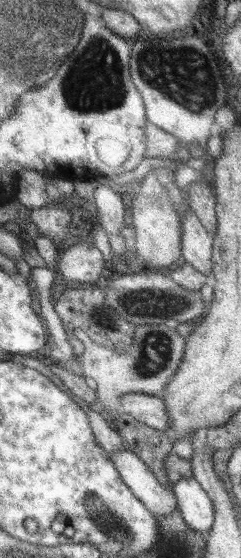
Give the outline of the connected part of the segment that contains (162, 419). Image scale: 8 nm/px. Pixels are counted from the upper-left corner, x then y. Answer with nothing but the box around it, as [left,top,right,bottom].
[120,393,171,432]

